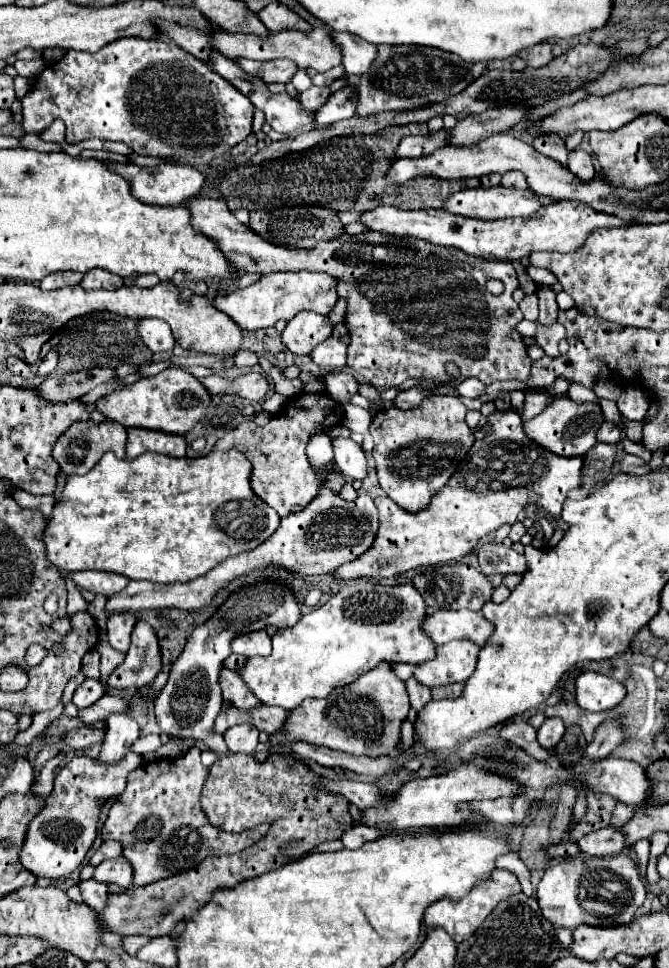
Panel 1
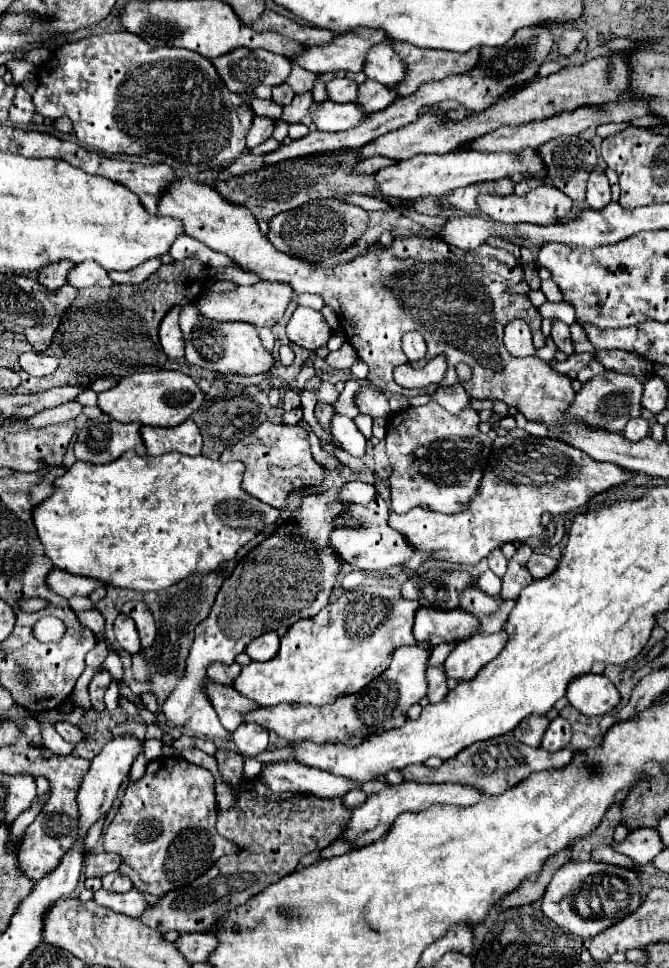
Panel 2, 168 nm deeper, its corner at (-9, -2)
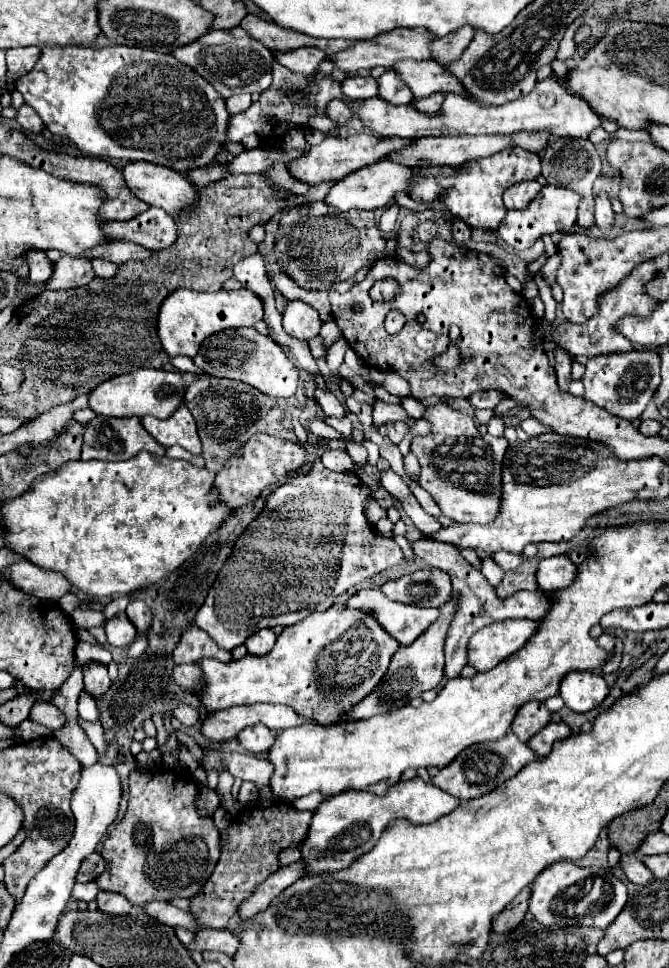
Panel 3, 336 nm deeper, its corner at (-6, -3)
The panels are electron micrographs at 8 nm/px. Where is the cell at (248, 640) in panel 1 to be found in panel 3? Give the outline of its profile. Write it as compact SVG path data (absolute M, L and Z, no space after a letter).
M259 630L245 640L245 646L247 646L249 654L265 656L275 646L275 632L273 630Z

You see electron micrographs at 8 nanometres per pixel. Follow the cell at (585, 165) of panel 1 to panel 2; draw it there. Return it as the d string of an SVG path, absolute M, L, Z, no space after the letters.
M594 167L590 171L588 187L586 187L586 203L592 209L598 209L610 203L610 185L602 167Z

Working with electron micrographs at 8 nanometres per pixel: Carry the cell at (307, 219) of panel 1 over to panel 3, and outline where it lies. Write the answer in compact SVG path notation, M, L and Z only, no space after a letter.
M321 202L283 212L275 254L281 264L287 264L285 274L307 290L329 290L333 284L351 280L357 270L371 262L401 258L397 250L385 250L385 238L377 228L375 212L337 212L337 208Z

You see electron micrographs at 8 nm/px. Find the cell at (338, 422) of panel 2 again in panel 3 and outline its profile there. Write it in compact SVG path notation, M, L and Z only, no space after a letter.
M315 388L315 400L319 402L321 410L329 416L337 416L337 418L343 418L345 416L345 408L343 404L337 400L335 392L329 390L329 388Z

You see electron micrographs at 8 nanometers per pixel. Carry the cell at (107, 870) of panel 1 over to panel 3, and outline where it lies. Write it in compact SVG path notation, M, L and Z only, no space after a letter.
M99 892L97 894L97 908L111 916L129 916L133 912L133 904L115 892Z

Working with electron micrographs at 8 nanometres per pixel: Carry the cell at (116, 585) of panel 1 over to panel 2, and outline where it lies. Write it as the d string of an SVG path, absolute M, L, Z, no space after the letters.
M54 569L52 575L48 575L48 585L52 587L52 591L56 591L60 597L88 597L92 591L100 589L100 587L108 587L106 583L100 583L96 579L84 579L84 577L76 577L76 575L68 575L66 571Z

